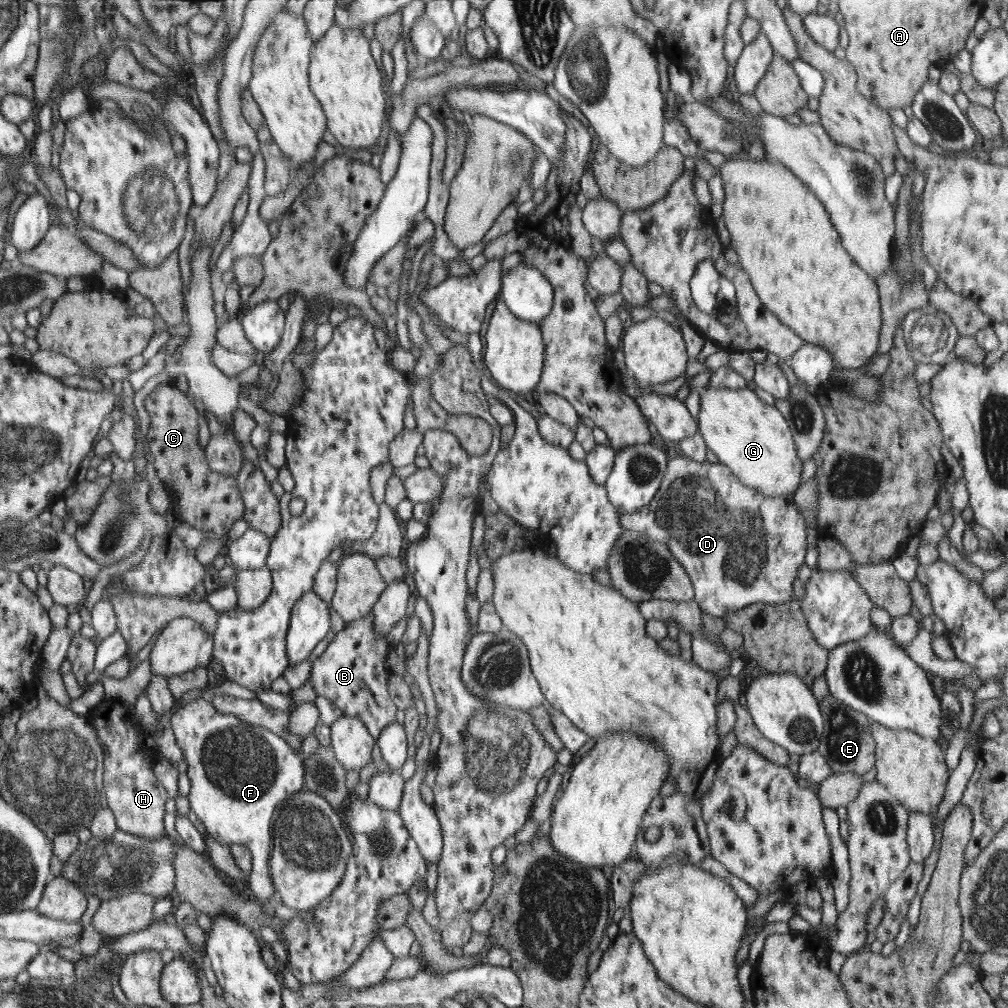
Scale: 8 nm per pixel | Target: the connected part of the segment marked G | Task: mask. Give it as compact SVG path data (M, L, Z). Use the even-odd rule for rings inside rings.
M706 386L706 389L700 392L700 408L698 413L700 432L704 442L718 457L720 464L730 468L744 485L765 496L792 498L792 491L796 491L796 486L800 483L803 462L798 457L790 422L775 405L764 403L747 386L743 389Z

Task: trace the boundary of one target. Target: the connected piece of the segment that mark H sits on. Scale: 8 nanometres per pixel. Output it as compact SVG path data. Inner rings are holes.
M104 700L92 708L100 714L100 720L90 720L99 733L100 744L104 748L104 789L106 804L114 813L117 828L134 836L158 840L165 832L164 815L166 801L169 798L166 788L158 782L154 774L154 758L150 752L140 746L138 732L130 722L128 714L108 714L110 708L121 704L116 701Z

